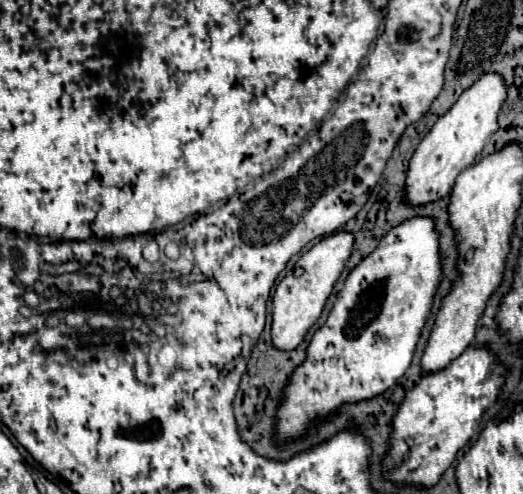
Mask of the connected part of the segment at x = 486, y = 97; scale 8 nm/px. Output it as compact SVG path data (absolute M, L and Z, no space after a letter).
M487 72L473 86L469 86L459 100L435 122L429 134L417 146L407 174L407 196L415 204L427 204L447 196L461 170L473 164L483 150L485 140L499 128L499 110L507 100L507 84L501 74Z

